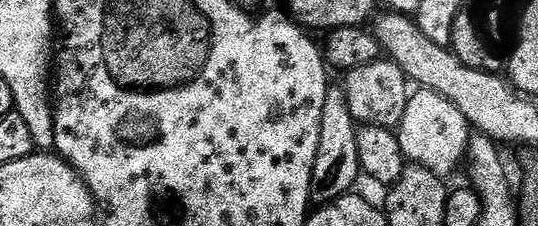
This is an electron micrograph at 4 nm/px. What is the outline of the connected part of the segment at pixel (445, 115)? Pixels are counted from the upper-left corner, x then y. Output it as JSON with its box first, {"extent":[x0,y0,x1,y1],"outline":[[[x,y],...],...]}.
{"extent":[395,88,470,178],"outline":[[[423,88],[410,95],[407,110],[395,131],[401,152],[409,164],[417,164],[445,178],[448,172],[456,170],[457,164],[459,168],[462,163],[470,126],[463,114],[459,114],[459,110],[447,102],[447,98]]]}

